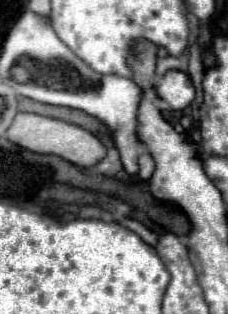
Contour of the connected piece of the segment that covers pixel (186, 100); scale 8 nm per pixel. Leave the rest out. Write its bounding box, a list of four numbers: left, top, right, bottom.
[156,70,194,110]

